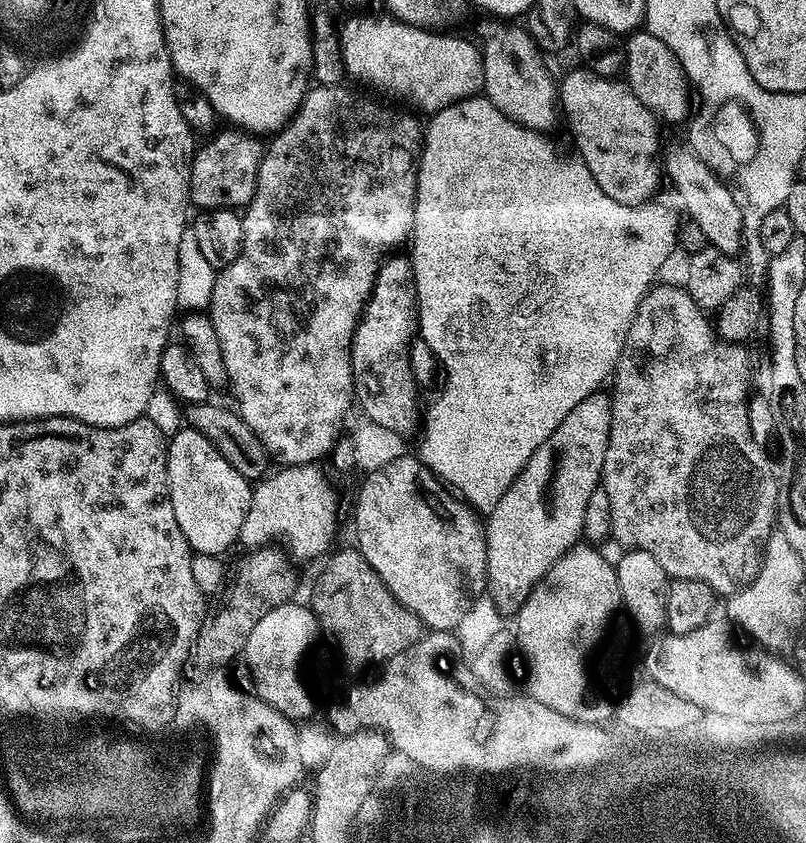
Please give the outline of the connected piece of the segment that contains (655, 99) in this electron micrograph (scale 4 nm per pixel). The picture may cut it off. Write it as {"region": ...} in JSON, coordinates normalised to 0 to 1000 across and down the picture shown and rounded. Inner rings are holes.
{"region":[[[801,36],[783,39],[778,47],[779,53],[773,53],[772,60],[779,103],[789,113],[792,121],[800,123],[820,144],[830,142],[834,147],[847,148],[855,141],[861,119],[856,113],[854,89],[844,77],[844,70],[839,68],[836,59],[831,59],[831,55],[826,55],[826,50],[816,50],[816,45],[811,45],[811,40]]]}

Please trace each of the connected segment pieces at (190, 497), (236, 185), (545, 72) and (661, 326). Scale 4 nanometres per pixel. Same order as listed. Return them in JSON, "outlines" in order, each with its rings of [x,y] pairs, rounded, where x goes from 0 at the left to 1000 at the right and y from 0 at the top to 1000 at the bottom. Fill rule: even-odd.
{"outlines":[[[[228,505],[208,523],[208,585],[216,600],[216,614],[221,614],[221,624],[226,624],[226,633],[237,648],[239,656],[249,655],[262,660],[277,661],[278,654],[298,641],[300,619],[305,619],[305,610],[310,605],[314,575],[310,569],[295,560],[272,537],[267,527],[251,515]]],[[[301,154],[269,155],[259,171],[249,170],[238,186],[236,216],[233,217],[233,236],[244,248],[287,247],[301,248],[308,243],[318,228],[323,190],[330,176],[321,171],[316,160]]],[[[654,32],[620,33],[610,38],[598,49],[598,60],[602,74],[602,97],[599,113],[604,114],[608,122],[618,126],[623,135],[628,135],[638,145],[653,149],[664,157],[684,158],[684,152],[690,147],[690,138],[696,136],[697,129],[692,122],[692,100],[685,96],[685,85],[680,82],[676,63],[663,50],[663,45],[655,39]]],[[[815,336],[804,343],[804,348],[797,352],[793,363],[789,364],[789,371],[784,378],[784,384],[779,388],[779,400],[774,407],[774,414],[769,421],[769,427],[764,432],[764,439],[757,451],[757,460],[759,456],[761,465],[757,465],[757,478],[759,482],[759,504],[754,511],[754,528],[752,529],[752,539],[749,540],[749,559],[747,561],[747,578],[752,581],[752,591],[757,591],[757,614],[759,616],[759,636],[770,645],[770,651],[788,652],[790,655],[800,655],[806,657],[821,671],[821,676],[826,676],[826,681],[834,688],[860,688],[861,690],[876,690],[876,695],[881,695],[895,708],[902,709],[909,707],[911,703],[928,696],[929,690],[943,679],[943,670],[948,658],[949,647],[953,644],[954,636],[959,635],[960,628],[965,622],[965,604],[970,598],[970,579],[968,584],[968,569],[963,566],[963,560],[958,556],[958,546],[948,537],[949,533],[940,526],[935,524],[935,520],[931,515],[931,501],[928,499],[928,477],[931,473],[931,464],[928,459],[933,456],[933,427],[928,423],[928,418],[922,407],[911,403],[898,403],[885,381],[878,380],[880,371],[875,367],[866,364],[861,358],[861,353],[856,353],[856,349],[844,339],[837,342],[834,337]]]]}

